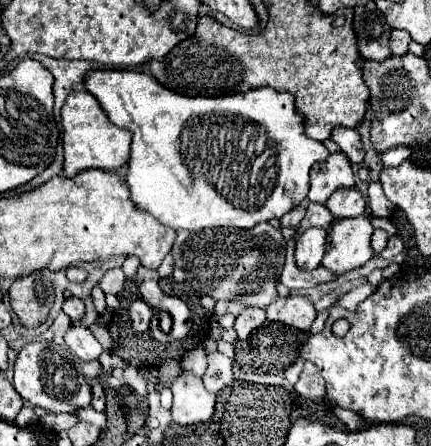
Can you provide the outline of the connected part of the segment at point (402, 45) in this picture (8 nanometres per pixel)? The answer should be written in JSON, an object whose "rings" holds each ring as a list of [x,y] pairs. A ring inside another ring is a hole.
{"rings":[[[392,29],[392,35],[390,35],[390,47],[392,47],[392,53],[394,53],[394,55],[406,55],[406,53],[408,53],[410,41],[412,41],[412,39],[410,39],[408,31]]]}

